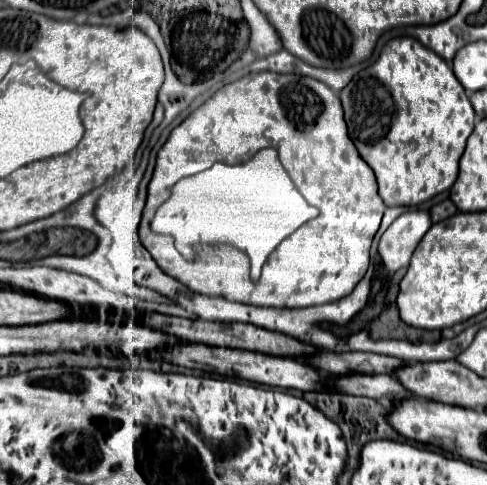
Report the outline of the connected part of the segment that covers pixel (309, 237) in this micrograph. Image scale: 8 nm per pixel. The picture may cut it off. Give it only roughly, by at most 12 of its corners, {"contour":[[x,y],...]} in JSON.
{"contour":[[272,71],[218,89],[158,151],[140,239],[170,187],[274,147],[318,217],[250,305],[310,307],[364,277],[384,201],[336,91]]}

